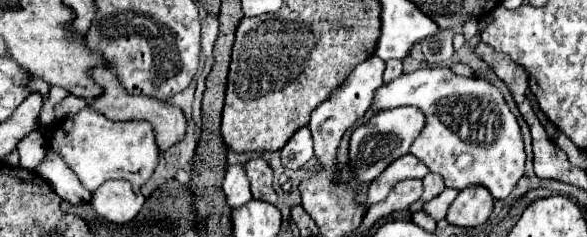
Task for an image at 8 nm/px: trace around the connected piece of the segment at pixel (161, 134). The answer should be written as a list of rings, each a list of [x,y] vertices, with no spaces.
[[[97,67],[93,71],[93,79],[105,89],[105,93],[93,101],[91,107],[95,107],[97,111],[103,111],[103,115],[107,115],[109,119],[121,119],[121,121],[127,121],[127,119],[145,119],[149,121],[153,127],[155,127],[155,139],[157,139],[157,145],[161,151],[167,151],[169,147],[177,145],[183,141],[185,137],[185,131],[187,131],[187,119],[183,115],[183,111],[175,105],[169,105],[165,101],[159,101],[155,97],[143,97],[143,95],[131,95],[123,89],[119,77],[115,75],[115,71],[111,69],[103,69],[103,67]]]

